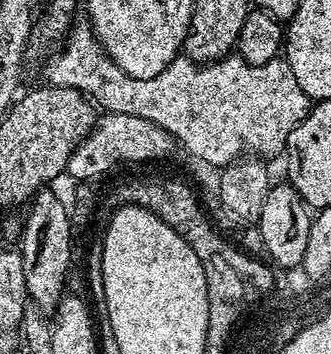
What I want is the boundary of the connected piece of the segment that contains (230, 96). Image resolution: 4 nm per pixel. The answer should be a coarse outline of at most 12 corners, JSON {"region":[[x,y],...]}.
{"region":[[89,24],[50,85],[225,167],[279,156],[312,104],[284,59],[125,73]]}

